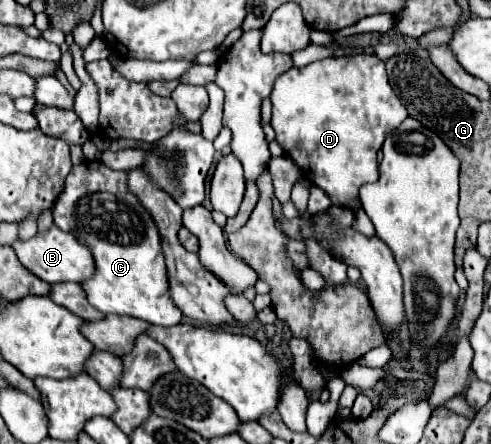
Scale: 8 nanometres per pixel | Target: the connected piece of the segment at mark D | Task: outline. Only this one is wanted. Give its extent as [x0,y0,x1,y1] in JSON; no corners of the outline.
[271,52,407,206]

